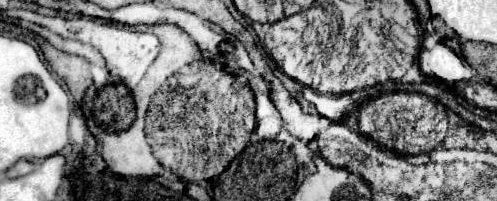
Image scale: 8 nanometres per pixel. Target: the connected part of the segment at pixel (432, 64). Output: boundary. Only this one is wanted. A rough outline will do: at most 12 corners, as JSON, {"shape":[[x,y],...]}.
{"shape":[[435,42],[427,76],[471,80],[471,66],[447,44]]}

